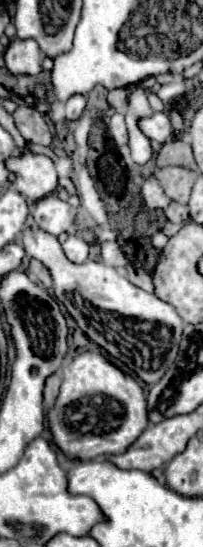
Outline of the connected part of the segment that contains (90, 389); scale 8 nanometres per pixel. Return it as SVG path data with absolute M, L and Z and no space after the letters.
M100 353L76 355L62 373L60 393L46 417L52 441L68 461L92 461L102 455L124 453L136 441L136 435L148 427L142 387Z

